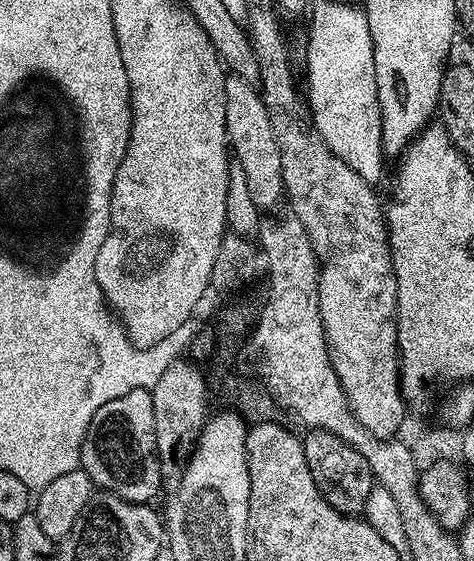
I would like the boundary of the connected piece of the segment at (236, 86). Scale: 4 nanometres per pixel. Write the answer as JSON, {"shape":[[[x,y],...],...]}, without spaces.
{"shape":[[[232,73],[225,76],[225,137],[231,148],[232,158],[243,165],[243,177],[247,177],[247,189],[257,208],[277,207],[283,203],[283,165],[279,141],[275,141],[271,117],[267,117],[267,105],[263,105],[263,97],[254,84],[243,81],[243,77]]]}

